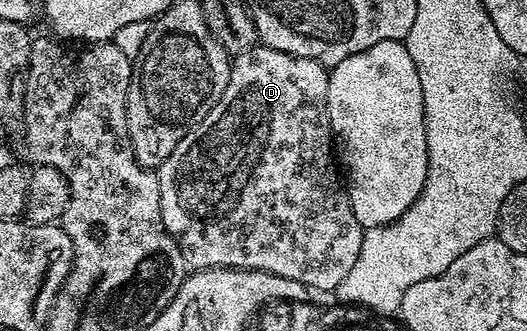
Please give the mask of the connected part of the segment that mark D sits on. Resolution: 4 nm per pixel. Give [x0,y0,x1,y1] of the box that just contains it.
[158,44,365,292]

